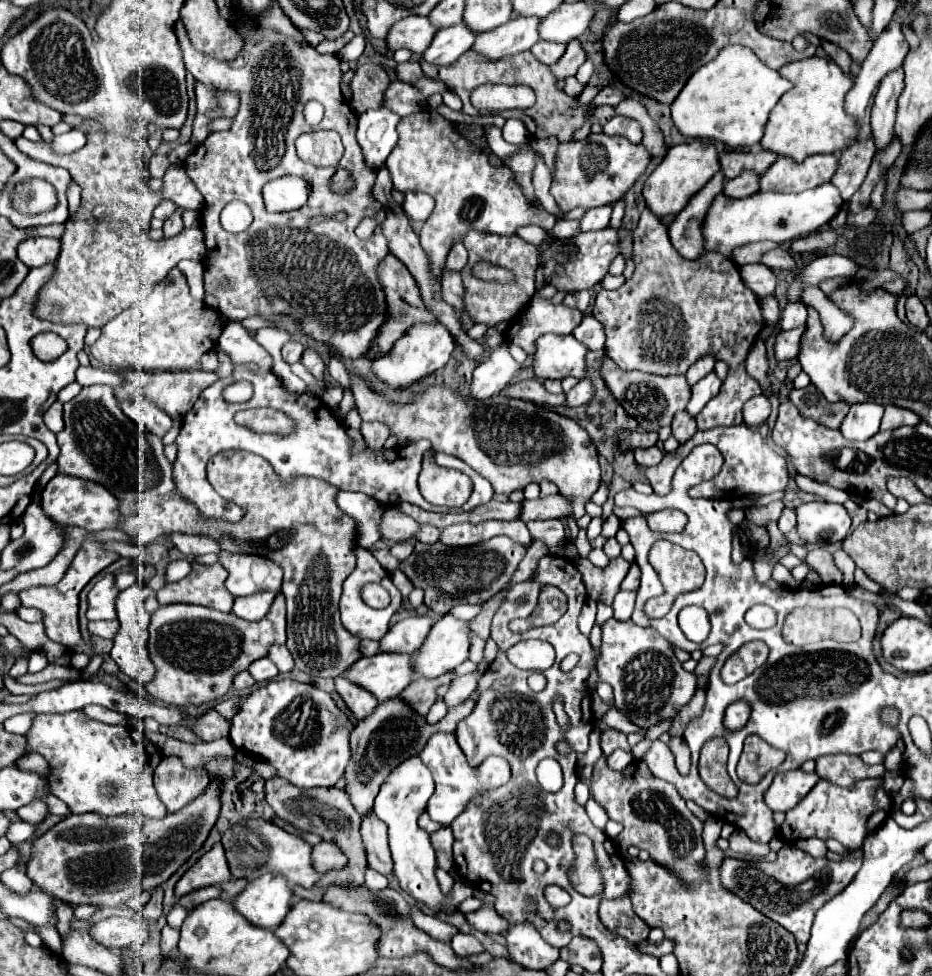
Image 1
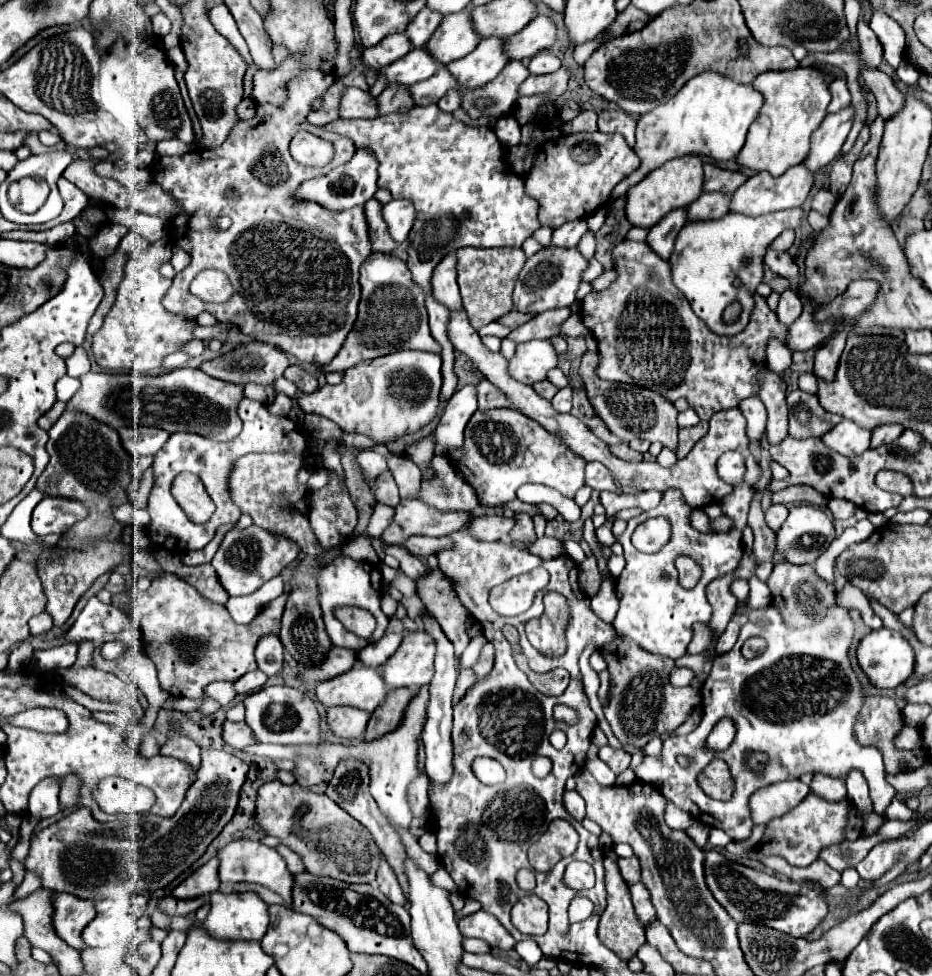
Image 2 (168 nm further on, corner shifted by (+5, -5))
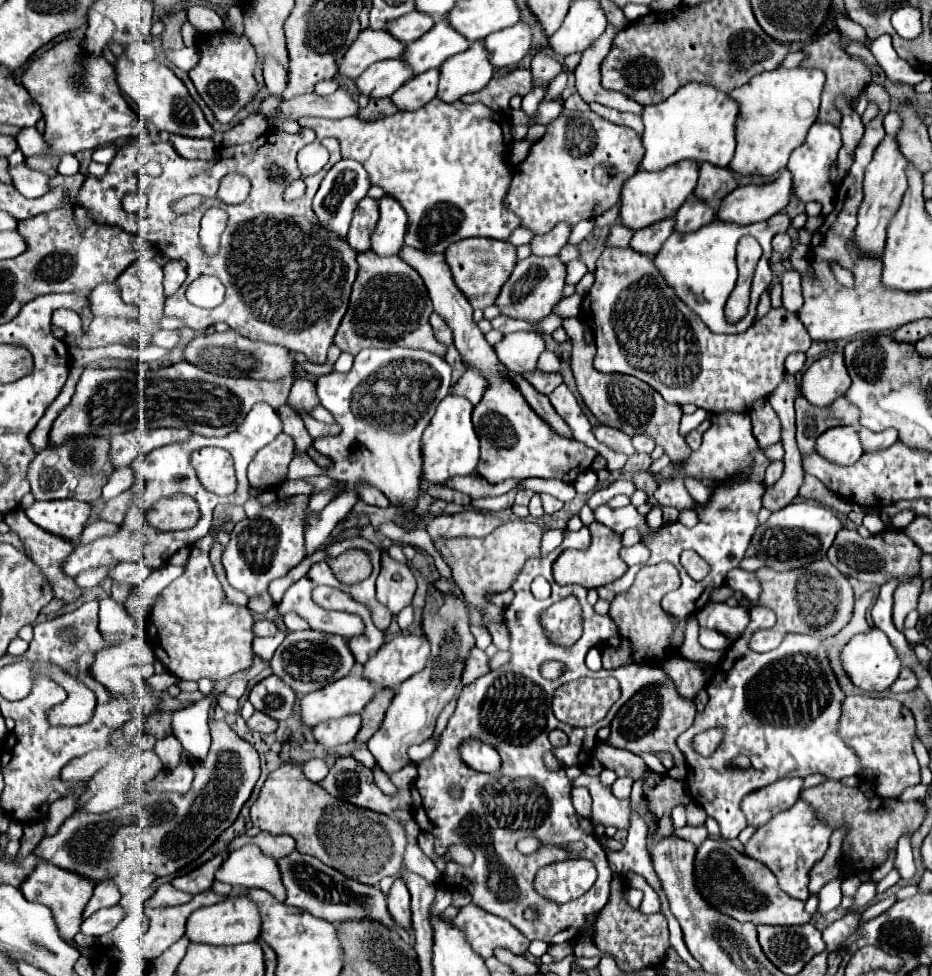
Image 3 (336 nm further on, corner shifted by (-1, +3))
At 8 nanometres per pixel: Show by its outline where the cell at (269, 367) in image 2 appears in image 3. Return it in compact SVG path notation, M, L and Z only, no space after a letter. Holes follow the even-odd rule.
M231 329L227 333L209 333L193 339L183 349L183 359L199 369L225 377L253 377L269 381L279 377L293 377L293 359L289 357L289 349L263 341L245 339Z

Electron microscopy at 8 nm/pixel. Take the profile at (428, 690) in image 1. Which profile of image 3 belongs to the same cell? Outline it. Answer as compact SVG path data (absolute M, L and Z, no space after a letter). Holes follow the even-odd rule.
M377 689L375 697L371 699L371 703L361 711L363 717L363 725L361 731L355 735L355 743L367 743L369 737L379 729L383 717L385 717L385 709L391 703L393 697L393 689Z

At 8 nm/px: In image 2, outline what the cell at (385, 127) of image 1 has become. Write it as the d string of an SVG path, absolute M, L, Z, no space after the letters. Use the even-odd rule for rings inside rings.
M361 147L355 151L353 159L347 161L345 165L341 167L335 167L333 171L329 171L325 177L315 177L315 179L309 179L305 183L301 183L295 191L297 197L303 197L307 201L315 201L315 203L321 203L323 207L327 209L333 209L333 211L341 211L341 209L351 209L359 203L365 203L369 201L375 191L377 191L377 173L379 169L379 161L377 161L377 155L369 149L369 147Z

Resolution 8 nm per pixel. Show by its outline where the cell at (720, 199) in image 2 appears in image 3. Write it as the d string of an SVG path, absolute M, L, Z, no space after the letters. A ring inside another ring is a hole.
M691 195L675 213L675 231L691 233L691 231L697 231L699 227L711 223L713 219L715 219L715 211L705 201L699 201L697 197Z

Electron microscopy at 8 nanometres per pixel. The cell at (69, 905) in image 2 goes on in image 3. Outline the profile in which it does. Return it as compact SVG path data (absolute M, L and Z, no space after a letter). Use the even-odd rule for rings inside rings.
M111 879L101 881L101 883L97 883L95 893L93 893L91 901L87 903L87 909L85 909L83 917L89 917L89 915L93 915L95 911L99 911L103 907L113 907L113 905L119 903L119 899L121 899L121 893L119 893L117 885Z

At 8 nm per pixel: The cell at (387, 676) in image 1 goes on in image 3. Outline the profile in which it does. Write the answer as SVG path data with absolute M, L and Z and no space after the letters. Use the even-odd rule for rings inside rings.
M347 675L319 691L307 693L299 701L301 723L307 727L315 727L317 723L325 723L329 719L361 713L363 707L371 701L375 689L377 685L371 685L371 681Z

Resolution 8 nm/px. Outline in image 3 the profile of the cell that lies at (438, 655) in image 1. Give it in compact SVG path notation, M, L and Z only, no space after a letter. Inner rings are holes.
M397 635L385 643L365 665L363 679L395 689L427 663L427 639L421 635Z

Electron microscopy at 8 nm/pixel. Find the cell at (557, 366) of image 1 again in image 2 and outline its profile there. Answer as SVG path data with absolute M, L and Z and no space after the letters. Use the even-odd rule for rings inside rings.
M531 339L517 345L515 357L509 361L509 373L525 385L545 381L551 369L559 367L559 353L551 339Z

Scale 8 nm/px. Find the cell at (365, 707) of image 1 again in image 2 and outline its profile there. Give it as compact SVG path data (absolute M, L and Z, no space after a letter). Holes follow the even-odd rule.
M329 707L327 709L327 723L331 731L345 739L357 739L365 733L369 723L369 713L357 707Z

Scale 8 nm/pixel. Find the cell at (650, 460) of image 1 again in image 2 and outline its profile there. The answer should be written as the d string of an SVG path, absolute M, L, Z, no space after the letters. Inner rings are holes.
M627 443L613 445L611 453L613 453L615 457L623 459L623 461L641 461L641 459L643 459L643 455L641 455L641 453L637 453L637 451L633 451L633 449L631 449Z

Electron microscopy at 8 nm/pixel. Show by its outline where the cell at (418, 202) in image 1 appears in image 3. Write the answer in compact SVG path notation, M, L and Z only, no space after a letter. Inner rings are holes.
M393 197L379 201L379 221L371 235L371 251L379 257L397 255L403 245L403 233L407 231L407 213Z

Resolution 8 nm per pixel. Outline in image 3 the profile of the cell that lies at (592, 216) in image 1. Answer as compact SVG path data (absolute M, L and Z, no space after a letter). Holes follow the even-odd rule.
M555 225L555 229L551 229L545 235L535 235L531 239L531 253L537 257L545 257L545 255L557 255L561 251L561 247L567 243L571 233L569 225Z

